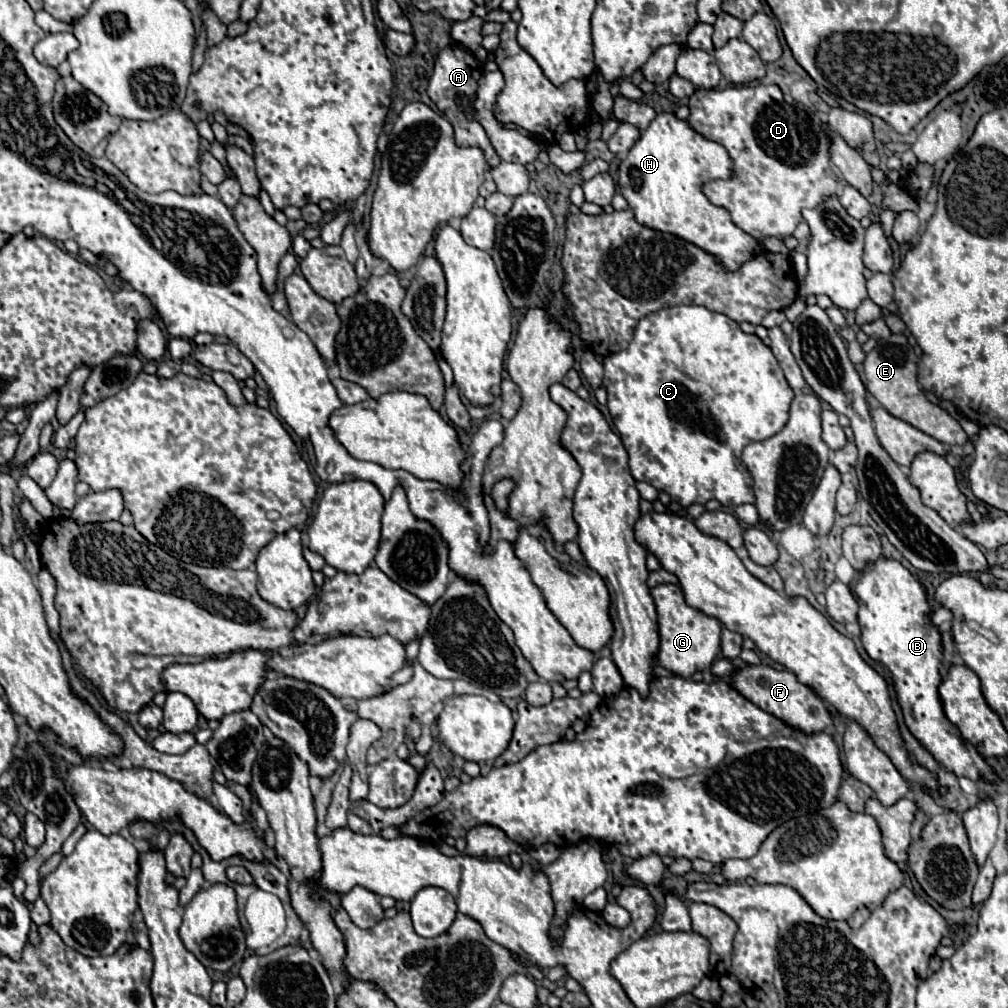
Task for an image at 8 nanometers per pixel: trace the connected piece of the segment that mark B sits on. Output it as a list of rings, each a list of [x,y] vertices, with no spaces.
[[[879,558],[871,566],[867,566],[861,572],[855,572],[853,578],[853,592],[859,602],[859,624],[861,624],[861,642],[867,654],[875,660],[881,662],[891,673],[894,689],[896,692],[897,702],[899,703],[907,728],[911,734],[935,756],[939,764],[943,764],[947,770],[951,770],[957,776],[965,776],[971,780],[987,780],[995,782],[995,772],[985,764],[983,756],[971,746],[967,740],[963,740],[961,732],[947,720],[943,714],[943,706],[939,700],[937,686],[941,682],[940,665],[943,648],[941,648],[941,636],[935,626],[931,626],[929,620],[929,604],[925,598],[925,588],[917,582],[917,578],[903,568],[895,560],[883,560]]]

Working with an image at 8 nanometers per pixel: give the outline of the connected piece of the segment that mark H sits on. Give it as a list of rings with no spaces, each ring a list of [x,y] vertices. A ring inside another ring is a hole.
[[[663,112],[641,132],[641,138],[621,162],[619,188],[639,224],[683,238],[715,256],[723,270],[735,272],[759,254],[761,246],[731,222],[727,210],[711,206],[701,192],[701,184],[713,178],[729,178],[731,168],[731,158],[721,144],[705,140],[687,122]]]

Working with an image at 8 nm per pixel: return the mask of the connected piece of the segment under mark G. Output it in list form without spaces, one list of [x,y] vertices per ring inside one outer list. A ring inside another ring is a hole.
[[[677,584],[655,586],[651,590],[651,596],[657,606],[661,636],[661,646],[655,662],[681,678],[691,678],[695,672],[707,670],[721,652],[721,622],[697,608],[691,608]]]

